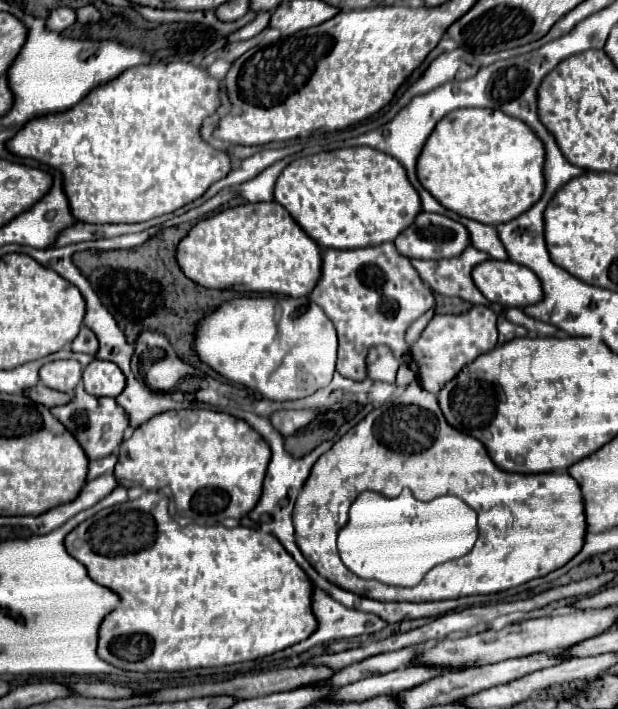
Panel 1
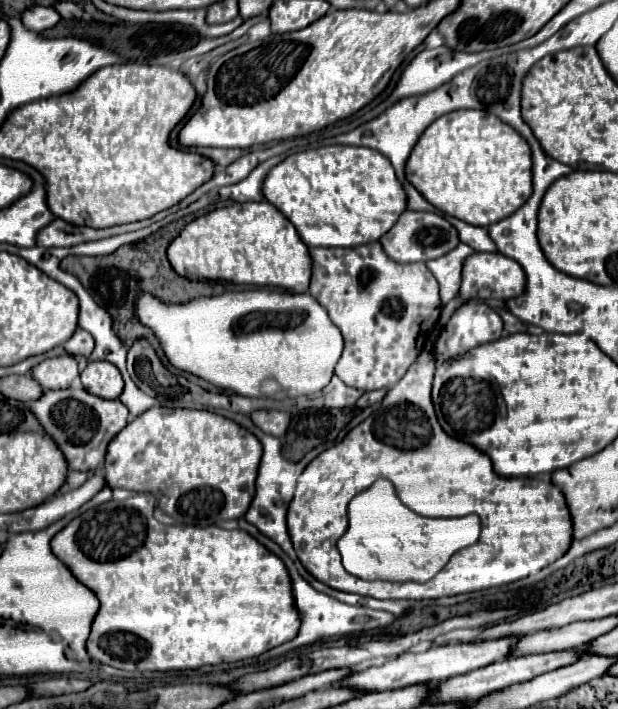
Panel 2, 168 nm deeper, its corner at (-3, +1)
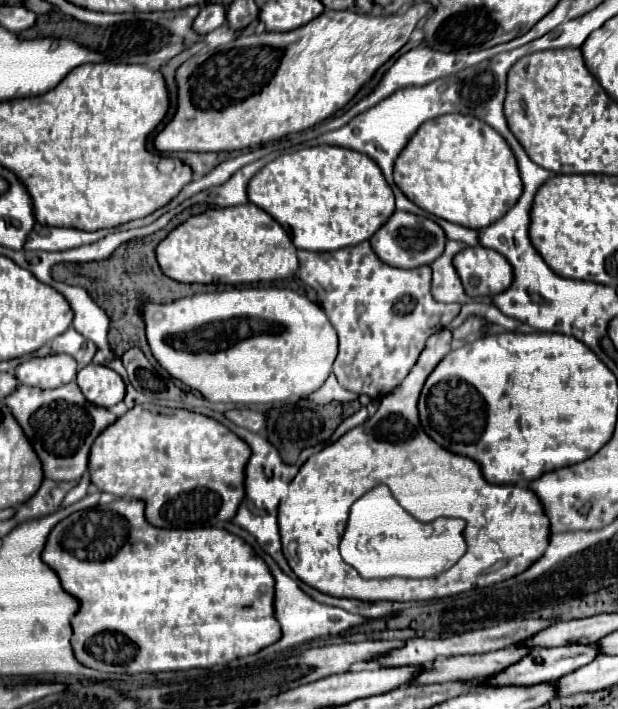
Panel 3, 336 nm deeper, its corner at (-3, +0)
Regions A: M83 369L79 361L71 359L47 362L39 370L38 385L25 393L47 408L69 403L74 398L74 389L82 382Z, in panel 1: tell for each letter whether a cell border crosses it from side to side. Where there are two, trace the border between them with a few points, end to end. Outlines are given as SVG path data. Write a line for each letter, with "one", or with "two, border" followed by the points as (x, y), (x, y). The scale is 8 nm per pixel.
A: two, border (40, 382), (63, 392), (73, 392)

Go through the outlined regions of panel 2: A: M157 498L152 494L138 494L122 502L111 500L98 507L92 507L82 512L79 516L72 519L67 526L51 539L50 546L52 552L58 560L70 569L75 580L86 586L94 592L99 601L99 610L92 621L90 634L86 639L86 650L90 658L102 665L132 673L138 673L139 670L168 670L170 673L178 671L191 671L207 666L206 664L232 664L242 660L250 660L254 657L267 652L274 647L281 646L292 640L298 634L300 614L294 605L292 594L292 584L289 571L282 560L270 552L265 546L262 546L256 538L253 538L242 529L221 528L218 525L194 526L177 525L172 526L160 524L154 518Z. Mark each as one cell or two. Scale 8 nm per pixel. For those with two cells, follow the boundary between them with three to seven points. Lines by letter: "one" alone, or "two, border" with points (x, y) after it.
A: one

